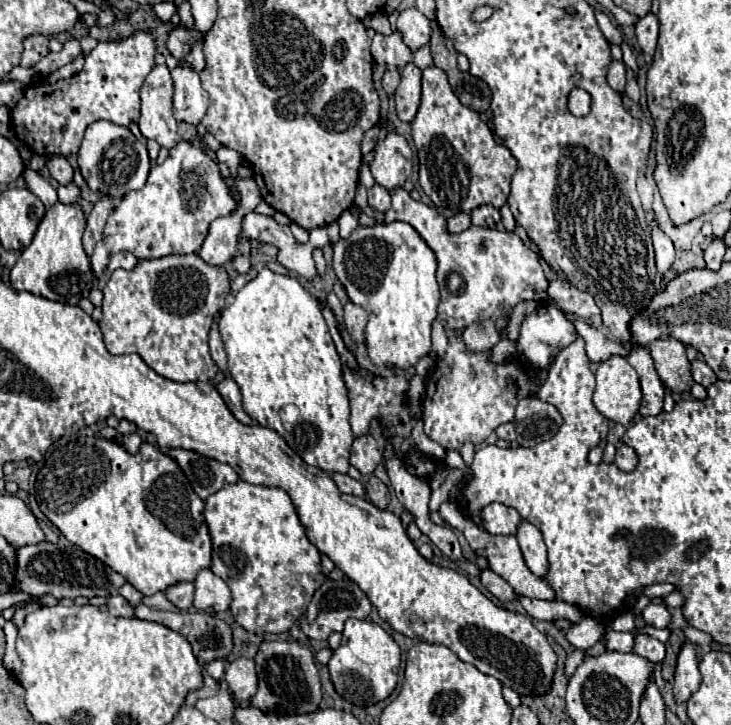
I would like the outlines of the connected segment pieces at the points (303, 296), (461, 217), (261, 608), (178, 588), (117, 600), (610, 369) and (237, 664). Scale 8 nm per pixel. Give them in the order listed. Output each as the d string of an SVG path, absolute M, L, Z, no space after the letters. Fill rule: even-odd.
M263 268L221 312L219 332L229 360L229 374L243 396L243 410L261 426L277 430L289 448L307 464L317 466L323 472L347 474L355 436L349 426L349 396L343 382L343 366L319 302L305 290L305 286L295 276L283 276Z
M459 212L459 214L451 216L451 218L447 218L449 232L463 232L469 226L471 226L471 220L469 220L469 214L465 214L465 212Z
M239 480L205 500L205 522L213 538L213 564L211 572L223 578L231 588L231 614L233 618L253 634L283 634L303 614L313 592L325 582L321 574L321 552L309 542L305 528L297 516L297 510L289 494L281 488L255 486Z
M181 582L181 584L169 586L165 590L165 596L179 610L189 610L193 606L193 592L195 592L195 588L191 582Z
M115 594L115 596L109 596L109 604L107 604L109 612L113 616L121 616L121 618L133 618L133 610L135 606L131 606L123 596Z
M611 356L601 362L597 372L593 404L597 410L623 426L629 426L641 406L641 388L635 368L623 356Z
M237 658L225 668L225 684L237 706L249 704L257 692L255 662L249 658Z

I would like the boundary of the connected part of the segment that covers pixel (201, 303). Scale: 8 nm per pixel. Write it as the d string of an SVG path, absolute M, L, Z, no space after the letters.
M197 254L165 256L159 260L141 260L131 272L115 270L103 288L103 320L99 322L105 346L111 354L139 354L147 366L151 366L163 378L175 382L211 380L217 372L217 364L209 354L209 328L213 316L225 308L225 296L229 294L231 280L225 270L205 264Z

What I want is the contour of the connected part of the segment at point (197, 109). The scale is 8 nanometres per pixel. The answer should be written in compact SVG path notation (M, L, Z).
M179 62L177 68L171 72L175 82L175 98L173 98L173 112L175 118L189 124L199 124L203 114L209 106L209 94L203 90L199 74L185 62Z

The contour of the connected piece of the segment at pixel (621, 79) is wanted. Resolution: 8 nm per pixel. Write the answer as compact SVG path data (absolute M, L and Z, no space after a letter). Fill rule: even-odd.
M613 60L607 72L607 84L615 90L615 92L623 92L625 88L625 64Z

